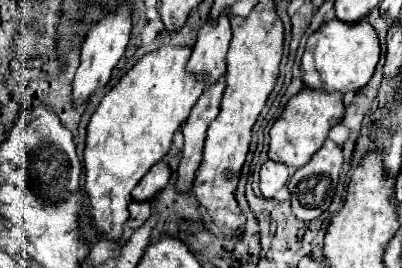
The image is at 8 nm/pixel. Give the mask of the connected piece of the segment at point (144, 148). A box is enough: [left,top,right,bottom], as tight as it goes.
[83,46,205,240]

